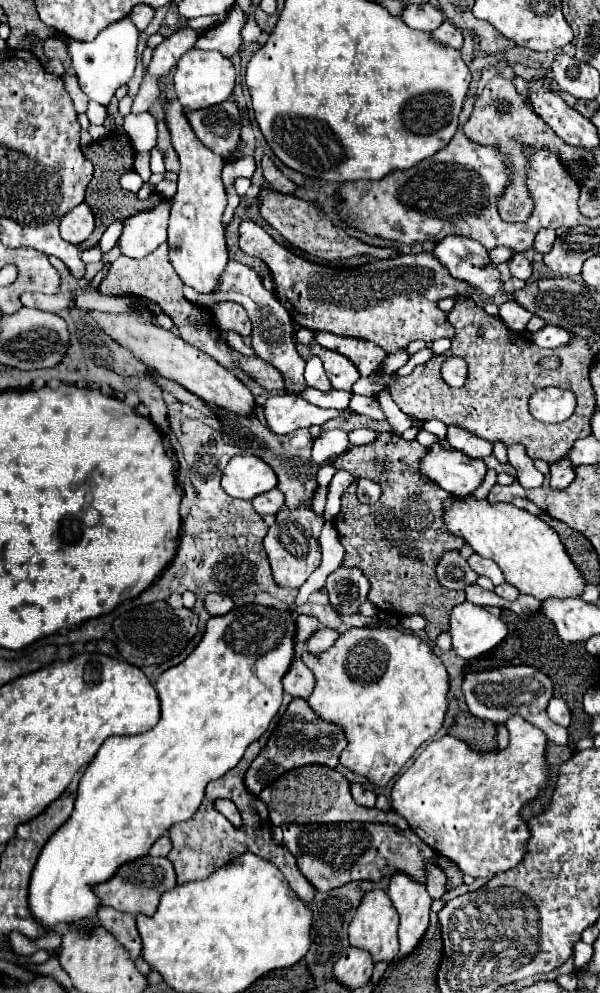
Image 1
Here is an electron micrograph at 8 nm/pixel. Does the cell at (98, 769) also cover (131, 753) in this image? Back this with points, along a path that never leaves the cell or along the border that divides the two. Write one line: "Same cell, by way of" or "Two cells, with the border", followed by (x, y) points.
Same cell, by way of (114, 762)

